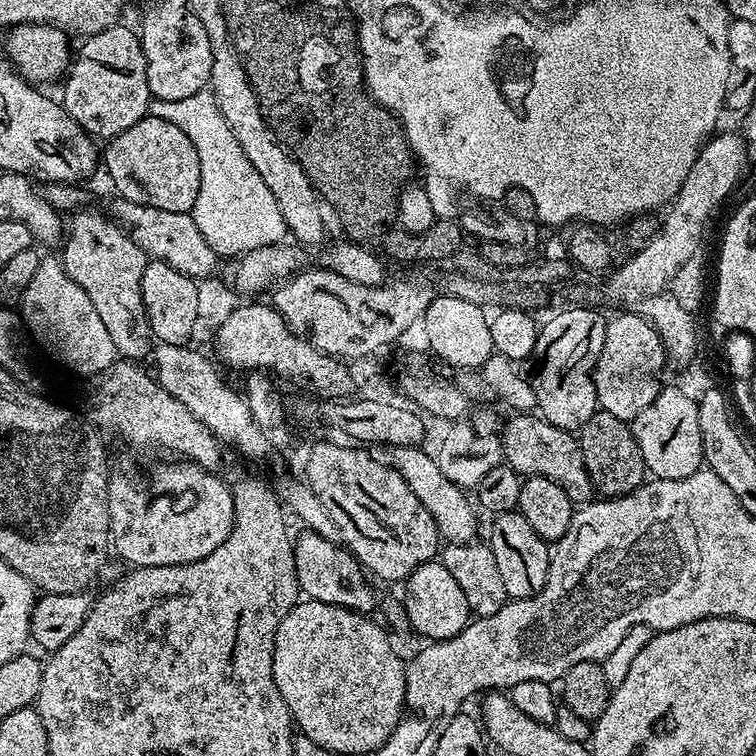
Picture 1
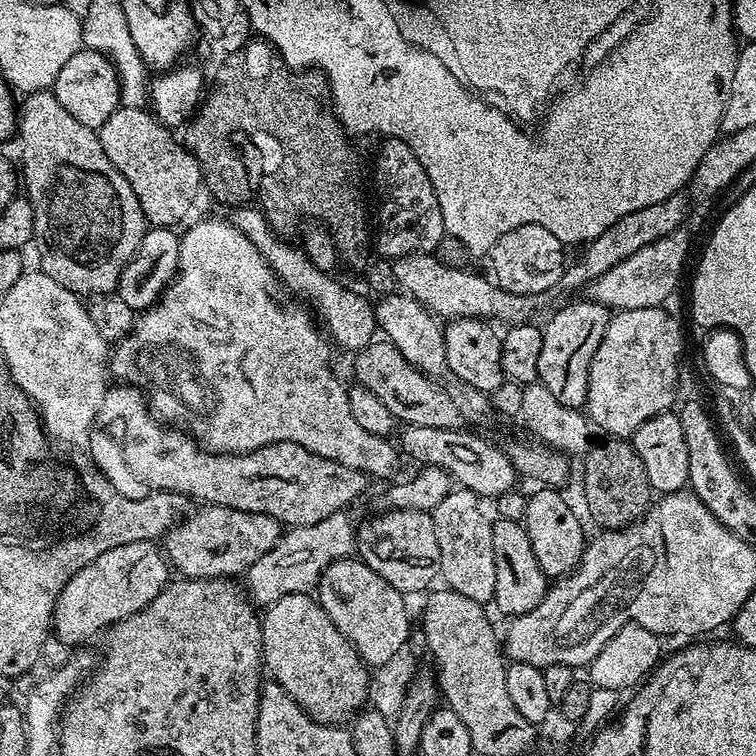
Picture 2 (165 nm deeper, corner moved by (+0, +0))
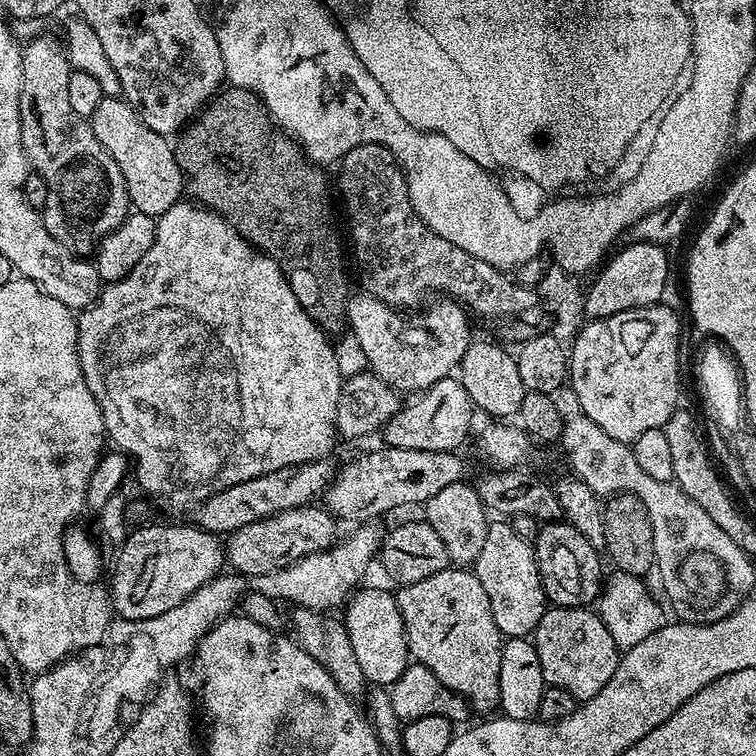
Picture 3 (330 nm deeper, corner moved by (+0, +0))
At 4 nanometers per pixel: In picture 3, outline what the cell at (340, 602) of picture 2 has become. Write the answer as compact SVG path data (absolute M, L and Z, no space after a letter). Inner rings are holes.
M363 588L351 593L343 609L342 619L365 681L372 686L391 686L398 682L410 663L404 619L391 591L388 593L380 588Z

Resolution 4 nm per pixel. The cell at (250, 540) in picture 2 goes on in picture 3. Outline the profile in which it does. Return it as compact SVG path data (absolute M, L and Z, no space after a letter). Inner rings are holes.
M320 506L279 512L270 518L252 522L250 526L242 526L242 530L228 533L226 537L227 567L241 577L255 578L282 570L315 552L325 552L338 539L338 533L336 533L338 521L331 512L323 507L320 507L321 509L316 507Z

